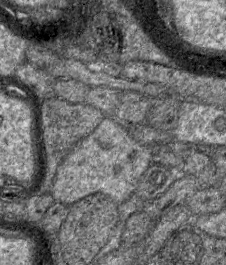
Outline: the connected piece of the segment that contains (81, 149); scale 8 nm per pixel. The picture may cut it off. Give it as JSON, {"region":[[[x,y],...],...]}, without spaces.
{"region":[[[106,116],[95,130],[81,139],[57,168],[51,195],[55,202],[71,206],[82,198],[101,193],[121,204],[130,198],[137,184],[152,163],[150,146],[135,141],[128,129],[111,116]]]}

